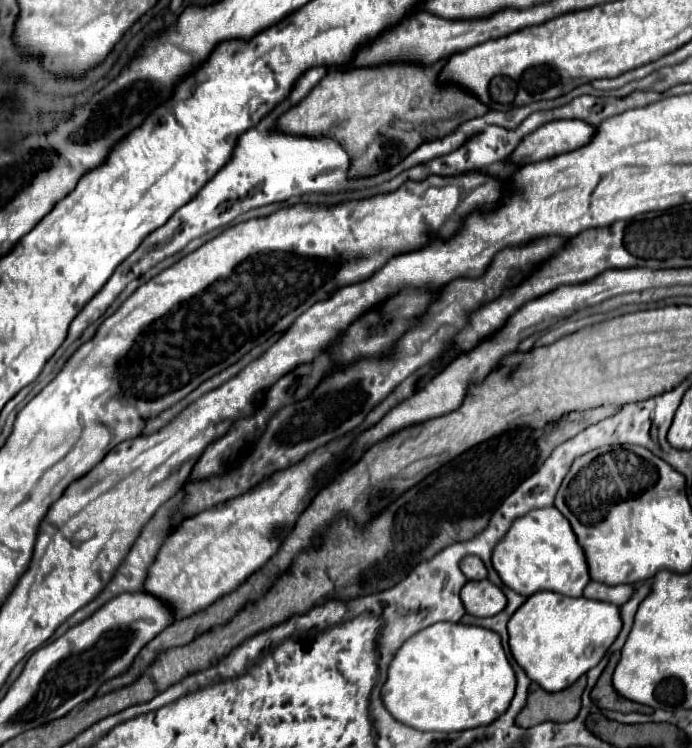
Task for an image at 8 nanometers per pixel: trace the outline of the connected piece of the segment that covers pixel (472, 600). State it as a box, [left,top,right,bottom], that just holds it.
[462,580,506,618]

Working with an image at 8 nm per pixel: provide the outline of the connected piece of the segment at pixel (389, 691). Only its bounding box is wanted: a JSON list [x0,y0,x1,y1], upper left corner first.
[382,622,514,732]

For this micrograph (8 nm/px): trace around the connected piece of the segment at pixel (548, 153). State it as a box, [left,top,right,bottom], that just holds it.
[510,120,596,164]

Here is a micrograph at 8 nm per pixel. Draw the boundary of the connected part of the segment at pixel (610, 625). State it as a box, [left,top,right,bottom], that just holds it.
[508,592,622,692]

